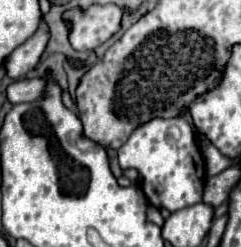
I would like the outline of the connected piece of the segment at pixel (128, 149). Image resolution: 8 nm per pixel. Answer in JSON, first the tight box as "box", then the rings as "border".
{"box":[118,118,206,212],"border":[[[182,118],[150,120],[138,126],[128,142],[118,150],[118,162],[122,170],[134,168],[140,174],[140,188],[148,202],[156,208],[176,212],[190,204],[202,202],[202,190],[206,182],[204,158],[194,138],[192,126]]]}

